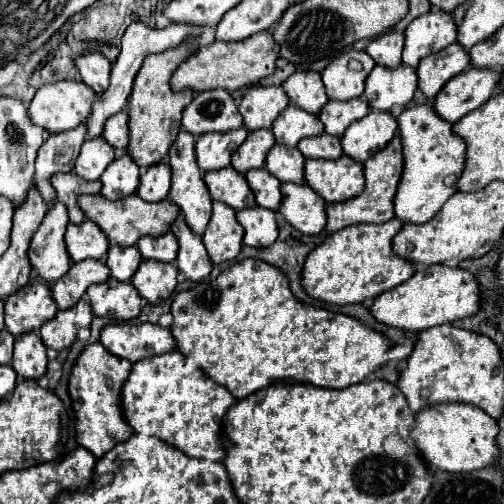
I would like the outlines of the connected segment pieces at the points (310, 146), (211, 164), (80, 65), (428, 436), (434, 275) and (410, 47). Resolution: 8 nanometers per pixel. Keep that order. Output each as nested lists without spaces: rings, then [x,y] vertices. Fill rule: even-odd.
[[[321,134],[315,138],[305,138],[297,146],[305,158],[325,158],[325,160],[335,160],[343,156],[341,148],[341,138],[335,138],[331,134]]]
[[[239,128],[233,132],[215,132],[215,134],[203,134],[197,144],[197,162],[203,172],[213,172],[231,166],[231,156],[239,144],[247,138],[249,130]]]
[[[93,52],[93,54],[85,54],[85,56],[79,56],[75,60],[75,66],[81,74],[81,80],[91,86],[97,94],[107,90],[107,84],[109,84],[109,76],[111,76],[111,62],[99,54],[99,52]]]
[[[461,402],[427,406],[417,414],[417,424],[411,430],[411,436],[417,448],[423,452],[423,458],[431,466],[447,472],[471,472],[485,468],[487,464],[495,464],[501,458],[497,434],[497,420],[487,416],[483,410]]]
[[[419,264],[417,272],[407,282],[383,292],[371,306],[371,312],[379,322],[417,332],[473,316],[479,312],[479,308],[481,288],[469,270],[449,268],[445,264]]]
[[[427,12],[415,18],[405,30],[403,64],[417,68],[421,58],[455,42],[455,20],[449,12]]]

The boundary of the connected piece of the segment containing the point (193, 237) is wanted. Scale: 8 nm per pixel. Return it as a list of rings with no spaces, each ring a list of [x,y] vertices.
[[[183,214],[177,216],[177,220],[171,226],[171,232],[177,236],[179,242],[179,254],[177,254],[179,272],[183,272],[185,278],[193,282],[199,282],[205,276],[209,276],[213,264],[207,256],[203,240],[185,224]]]

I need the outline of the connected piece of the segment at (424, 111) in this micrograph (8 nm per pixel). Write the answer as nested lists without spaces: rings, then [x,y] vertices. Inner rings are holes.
[[[433,102],[405,108],[397,122],[403,138],[405,170],[395,194],[395,216],[405,222],[423,224],[431,220],[443,208],[445,200],[457,192],[457,182],[465,168],[465,140],[453,132],[451,122],[443,120],[435,112]]]

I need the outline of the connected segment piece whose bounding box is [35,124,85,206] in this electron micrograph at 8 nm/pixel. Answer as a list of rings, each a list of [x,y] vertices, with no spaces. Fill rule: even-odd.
[[[79,124],[75,130],[65,130],[51,134],[37,154],[35,164],[35,186],[39,194],[51,206],[55,202],[55,190],[51,188],[51,176],[55,172],[69,172],[79,156],[79,148],[85,142],[85,124]]]

